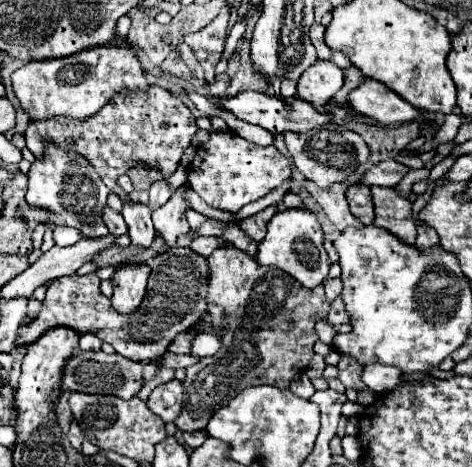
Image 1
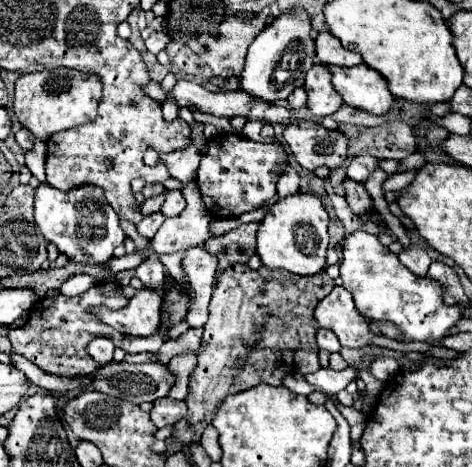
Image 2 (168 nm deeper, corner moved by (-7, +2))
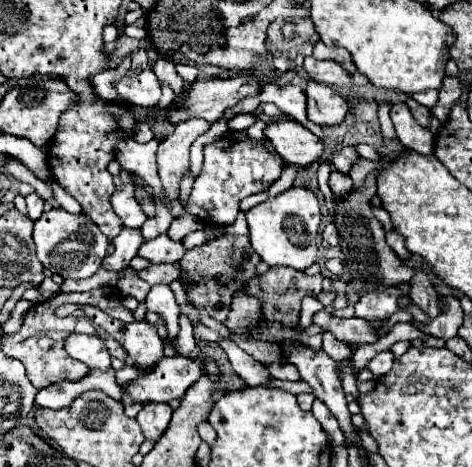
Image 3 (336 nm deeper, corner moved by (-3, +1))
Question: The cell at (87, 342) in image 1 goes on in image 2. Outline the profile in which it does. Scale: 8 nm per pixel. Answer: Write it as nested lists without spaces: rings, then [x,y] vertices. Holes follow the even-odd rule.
[[[96,337],[88,343],[88,353],[90,357],[98,363],[98,365],[104,365],[108,361],[112,361],[112,353],[114,353],[114,343],[106,337]]]

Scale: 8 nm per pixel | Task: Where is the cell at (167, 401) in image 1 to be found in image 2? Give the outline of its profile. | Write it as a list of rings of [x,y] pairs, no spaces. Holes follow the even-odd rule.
[[[162,397],[162,399],[154,401],[150,417],[156,427],[164,427],[164,425],[174,425],[176,421],[180,421],[184,417],[184,413],[188,413],[188,405],[184,401],[176,401],[172,397]]]

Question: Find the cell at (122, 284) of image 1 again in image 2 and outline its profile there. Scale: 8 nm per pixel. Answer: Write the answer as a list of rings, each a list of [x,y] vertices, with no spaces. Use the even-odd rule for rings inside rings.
[[[142,287],[130,297],[128,305],[120,311],[105,311],[105,309],[92,309],[100,321],[108,323],[116,331],[124,335],[138,335],[148,337],[156,331],[160,323],[160,303],[162,293],[150,287]]]

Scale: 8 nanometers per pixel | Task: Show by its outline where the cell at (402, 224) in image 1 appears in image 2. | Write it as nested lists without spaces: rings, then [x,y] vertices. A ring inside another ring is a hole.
[[[406,231],[406,235],[410,237],[410,245],[404,249],[404,251],[400,251],[400,261],[408,267],[408,269],[412,269],[412,273],[416,273],[416,275],[426,275],[426,271],[428,271],[428,267],[430,267],[430,263],[432,263],[432,259],[430,259],[430,255],[426,253],[426,241],[422,239],[422,237],[418,237],[414,231]]]

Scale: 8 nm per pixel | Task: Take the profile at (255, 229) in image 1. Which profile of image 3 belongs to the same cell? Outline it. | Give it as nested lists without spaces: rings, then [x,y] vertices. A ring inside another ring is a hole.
[[[222,234],[220,238],[214,238],[194,250],[188,250],[178,260],[178,266],[182,270],[180,280],[186,290],[188,302],[204,310],[210,318],[224,322],[230,310],[232,294],[238,292],[242,286],[246,286],[248,280],[256,278],[258,262],[260,262],[260,256],[256,254],[256,250],[252,250],[248,236]]]

